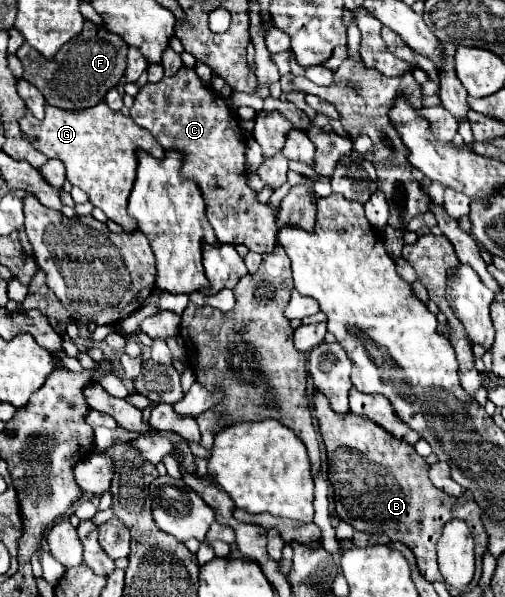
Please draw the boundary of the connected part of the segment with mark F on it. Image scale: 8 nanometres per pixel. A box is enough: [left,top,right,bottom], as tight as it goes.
[16,21,128,111]

